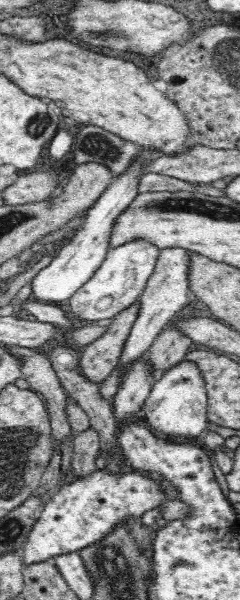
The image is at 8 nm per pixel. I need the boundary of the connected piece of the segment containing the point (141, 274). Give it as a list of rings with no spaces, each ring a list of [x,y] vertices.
[[[142,237],[112,247],[94,276],[71,296],[72,312],[81,319],[104,320],[104,318],[112,318],[118,312],[123,311],[141,296],[147,280],[153,273],[159,252],[160,248]]]

